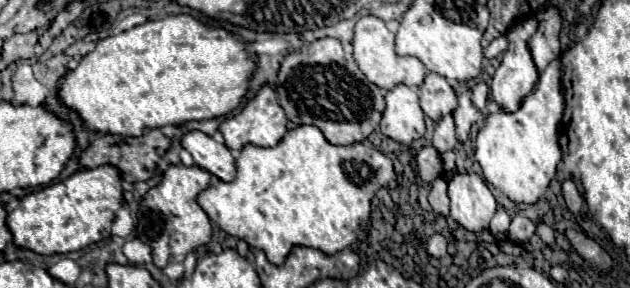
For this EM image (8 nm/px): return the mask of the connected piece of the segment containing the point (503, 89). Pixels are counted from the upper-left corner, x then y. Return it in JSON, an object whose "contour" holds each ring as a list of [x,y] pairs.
{"contour":[[[526,19],[518,25],[514,25],[514,29],[510,29],[508,39],[510,39],[510,47],[506,49],[500,67],[496,69],[492,83],[490,83],[490,99],[506,113],[514,113],[520,109],[522,101],[530,95],[530,91],[534,89],[536,81],[538,81],[538,71],[536,65],[530,57],[530,51],[526,47],[526,41],[536,33],[536,19]]]}

